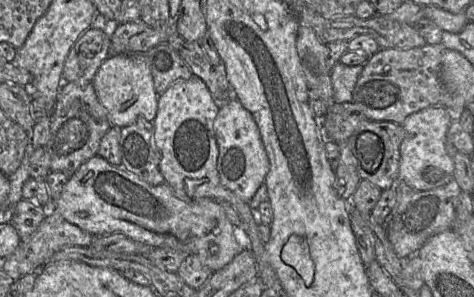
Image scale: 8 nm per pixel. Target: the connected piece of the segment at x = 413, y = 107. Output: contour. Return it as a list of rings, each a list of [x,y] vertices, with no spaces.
[[[425,44],[422,47],[411,49],[380,49],[370,56],[364,64],[352,93],[352,102],[355,103],[366,118],[376,122],[394,122],[402,124],[412,113],[429,106],[442,105],[444,103],[445,88],[441,78],[441,60],[445,48],[440,44]]]

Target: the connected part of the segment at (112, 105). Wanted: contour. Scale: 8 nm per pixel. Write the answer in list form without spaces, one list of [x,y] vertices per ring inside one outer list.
[[[144,53],[109,55],[98,69],[92,84],[112,126],[122,128],[134,124],[138,119],[149,122],[155,119],[159,95],[154,89],[151,70]]]

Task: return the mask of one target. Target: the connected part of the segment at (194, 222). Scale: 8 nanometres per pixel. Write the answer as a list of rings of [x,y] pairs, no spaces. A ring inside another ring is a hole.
[[[100,156],[84,162],[62,189],[60,196],[52,200],[55,209],[66,221],[92,236],[121,233],[130,239],[153,248],[170,248],[189,255],[196,255],[201,262],[216,272],[226,266],[242,250],[235,237],[232,224],[217,201],[200,198],[184,202],[177,198],[166,183],[152,186],[124,167],[113,166]]]

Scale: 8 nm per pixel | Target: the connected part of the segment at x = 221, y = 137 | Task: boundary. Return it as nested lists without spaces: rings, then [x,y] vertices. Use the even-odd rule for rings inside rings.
[[[232,97],[219,102],[220,108],[214,120],[213,130],[218,145],[217,170],[220,183],[243,202],[248,203],[264,183],[269,171],[269,159],[259,128],[241,102]]]

